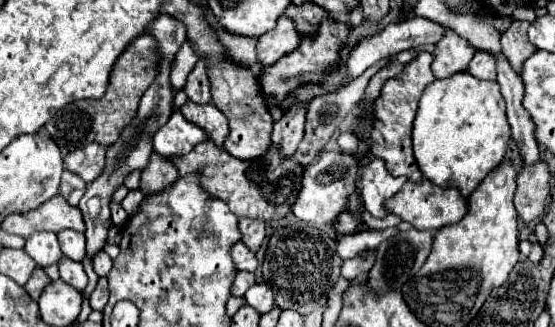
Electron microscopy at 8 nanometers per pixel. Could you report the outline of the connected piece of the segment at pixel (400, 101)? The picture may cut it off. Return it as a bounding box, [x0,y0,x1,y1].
[369,51,435,181]

